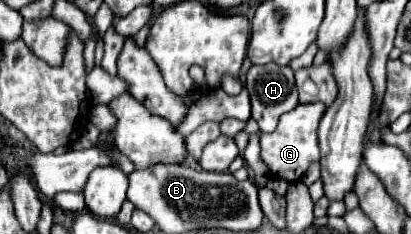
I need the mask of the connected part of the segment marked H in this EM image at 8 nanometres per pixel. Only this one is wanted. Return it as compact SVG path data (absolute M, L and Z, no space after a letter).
M252 66L246 76L246 88L252 100L252 118L262 132L272 132L278 118L298 106L294 72L290 66Z

